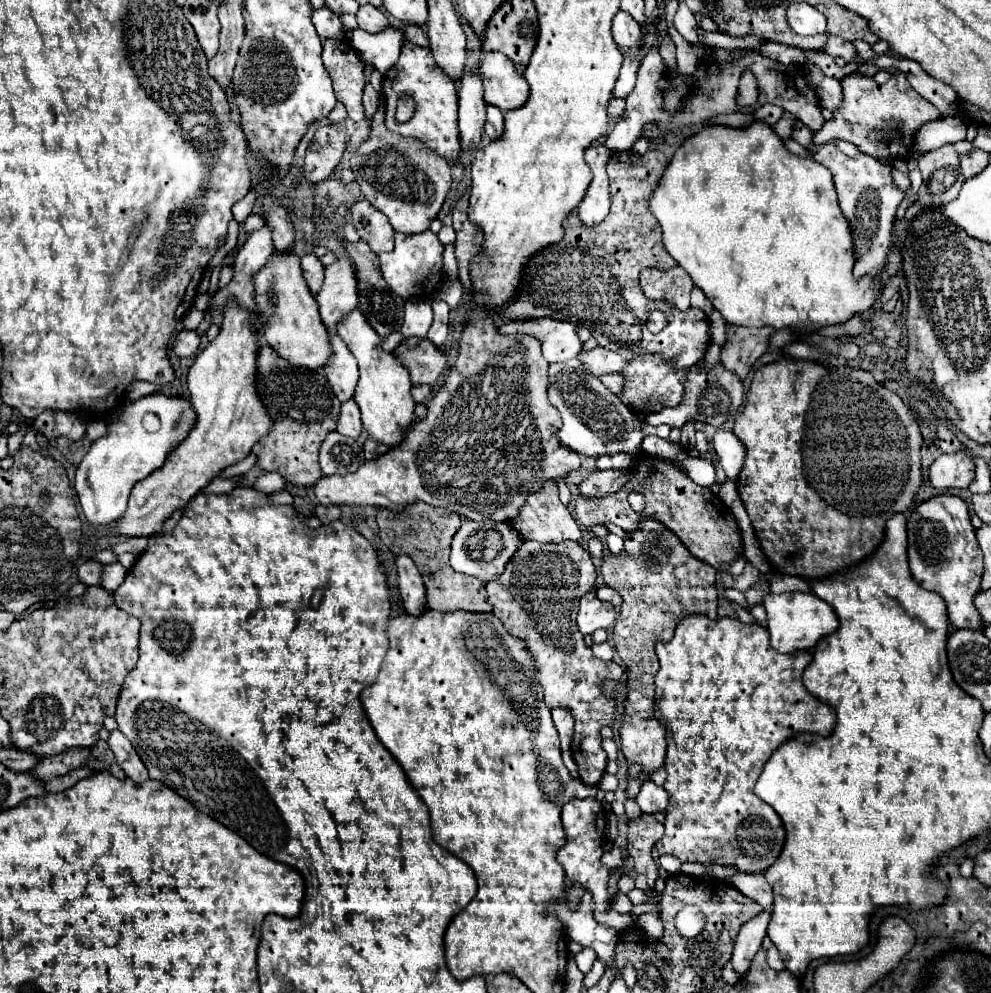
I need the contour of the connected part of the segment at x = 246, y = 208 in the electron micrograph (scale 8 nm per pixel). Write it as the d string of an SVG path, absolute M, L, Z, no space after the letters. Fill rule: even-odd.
M250 192L250 194L246 194L240 202L236 202L236 204L234 204L232 212L234 212L234 220L236 220L238 224L242 224L242 222L250 216L254 202L256 202L256 192Z

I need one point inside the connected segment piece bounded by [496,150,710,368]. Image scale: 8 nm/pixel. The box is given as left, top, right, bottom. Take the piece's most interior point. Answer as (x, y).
(590, 278)

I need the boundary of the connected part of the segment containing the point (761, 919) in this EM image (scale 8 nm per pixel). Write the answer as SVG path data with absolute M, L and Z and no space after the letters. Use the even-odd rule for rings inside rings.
M764 910L760 916L752 918L752 922L748 922L744 928L740 928L732 952L732 966L738 972L738 976L744 976L746 970L750 968L750 962L758 952L758 948L762 946L762 938L766 936L768 922L770 922L770 910Z

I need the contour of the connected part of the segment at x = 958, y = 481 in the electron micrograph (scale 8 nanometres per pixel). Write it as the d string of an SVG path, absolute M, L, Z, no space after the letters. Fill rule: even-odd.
M968 450L940 454L930 466L930 484L934 488L968 488L974 478L974 460Z

